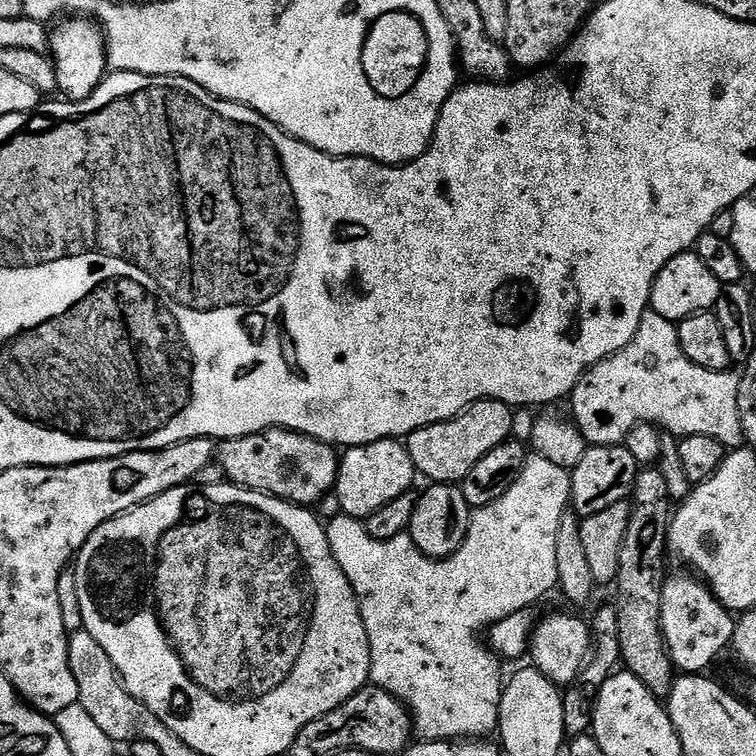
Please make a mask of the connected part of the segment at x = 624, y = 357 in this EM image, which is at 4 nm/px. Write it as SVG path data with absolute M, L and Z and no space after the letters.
M649 310L644 313L638 326L638 334L634 334L634 338L630 338L630 342L626 342L622 350L598 362L580 377L570 397L570 416L589 445L623 444L635 424L654 424L658 429L677 438L706 434L706 438L714 438L719 444L723 444L725 449L743 448L746 441L742 418L738 414L740 376L734 373L732 370L715 372L702 370L702 366L694 366L694 362L690 362L690 358L682 354L676 324L662 318L662 314Z

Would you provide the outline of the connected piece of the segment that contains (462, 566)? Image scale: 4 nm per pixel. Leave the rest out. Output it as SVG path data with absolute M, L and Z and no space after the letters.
M535 454L529 455L522 474L516 479L514 486L510 486L510 490L506 490L506 494L502 494L502 498L498 498L498 502L490 502L490 506L482 506L473 511L472 521L462 546L458 546L458 550L454 554L450 554L445 560L435 560L426 554L422 554L422 550L418 550L418 546L414 546L412 537L407 534L395 536L389 540L370 538L370 534L366 534L363 523L355 520L353 516L336 514L332 521L327 521L326 527L330 550L334 554L338 566L342 566L342 574L346 574L346 578L350 580L350 586L354 590L356 601L360 607L362 622L366 626L366 634L370 638L371 683L375 687L386 690L407 706L409 712L412 713L412 731L421 741L451 740L459 742L469 738L488 738L491 737L491 732L493 735L499 729L500 695L502 691L502 678L500 680L501 661L485 641L484 644L480 641L480 635L483 632L485 635L495 624L502 622L502 618L510 618L510 614L518 614L531 609L533 607L531 604L538 603L551 588L553 591L557 587L558 522L562 522L562 514L569 511L571 499L571 471L562 466L556 466L553 462L548 462L544 457Z

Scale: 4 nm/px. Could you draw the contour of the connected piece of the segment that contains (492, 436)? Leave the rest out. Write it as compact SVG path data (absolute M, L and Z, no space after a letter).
M479 400L454 418L414 430L406 438L406 447L417 473L432 484L459 485L478 458L486 458L494 446L512 436L512 413L513 409L497 400Z

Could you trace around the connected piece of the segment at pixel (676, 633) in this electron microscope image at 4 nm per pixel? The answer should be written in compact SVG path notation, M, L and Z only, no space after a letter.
M669 575L664 582L662 590L662 606L660 607L660 630L664 634L664 647L668 650L668 657L672 660L672 667L680 674L704 674L708 667L719 658L723 652L729 651L734 638L734 626L737 617L722 606L722 602L716 599L712 589L703 580L695 575L672 576Z

